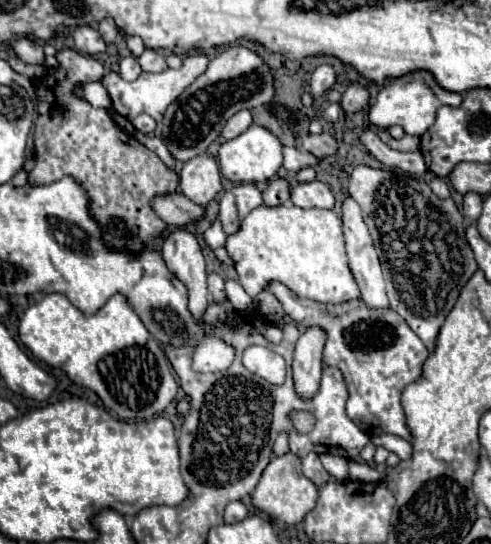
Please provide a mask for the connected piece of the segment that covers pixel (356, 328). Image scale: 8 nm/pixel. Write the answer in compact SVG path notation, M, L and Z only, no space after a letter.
M272 282L268 290L282 302L284 312L294 322L304 328L318 326L326 332L322 362L338 368L346 380L346 388L350 392L346 414L350 420L370 436L390 432L410 440L404 410L400 406L400 394L410 382L420 378L422 362L428 358L426 346L412 332L412 328L394 310L372 310L362 300L318 304L314 300L298 298L280 282Z

